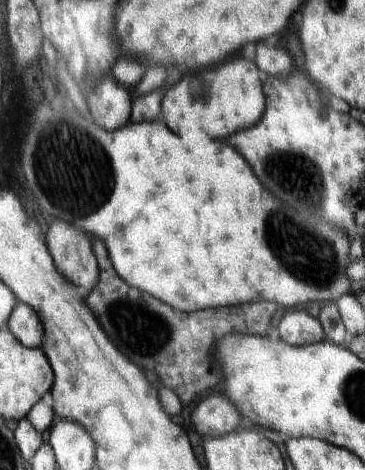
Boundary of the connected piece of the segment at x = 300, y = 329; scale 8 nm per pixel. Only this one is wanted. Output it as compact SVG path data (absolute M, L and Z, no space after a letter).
M303 311L282 313L278 324L281 334L279 339L292 346L319 343L327 336L319 318Z

